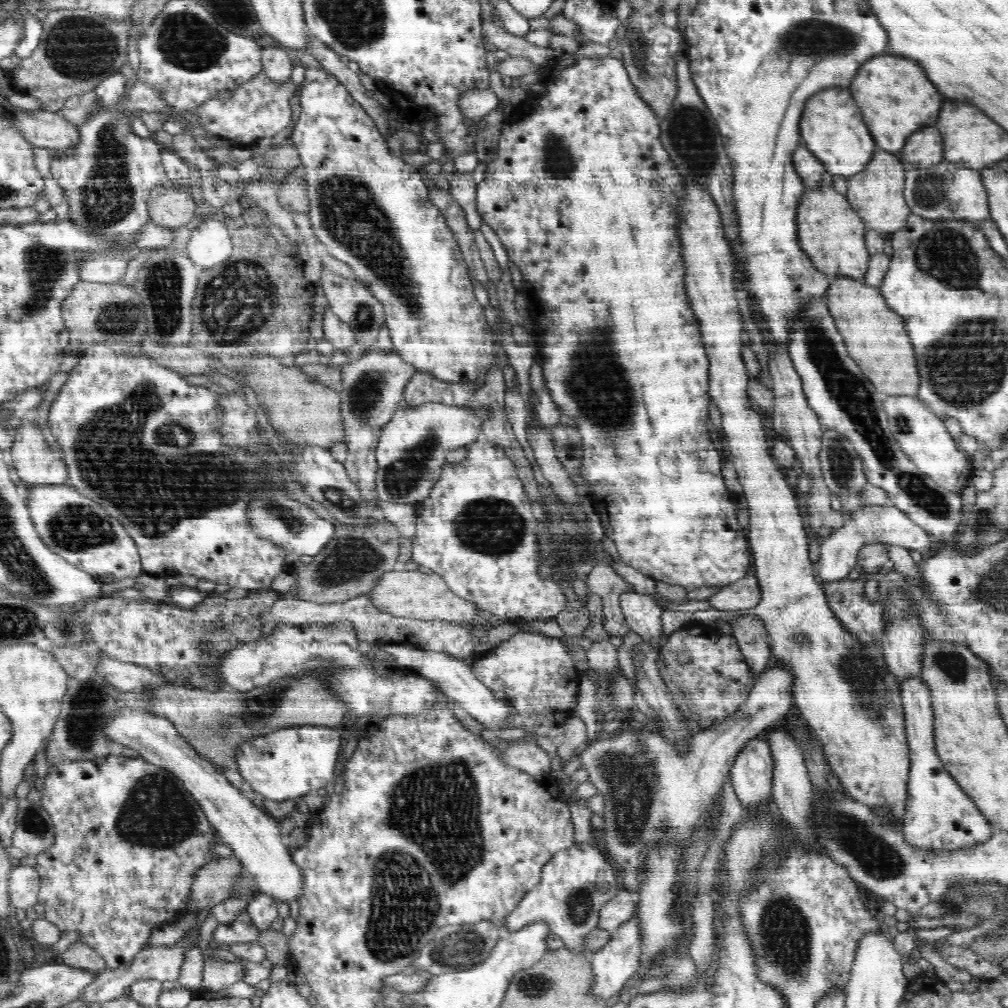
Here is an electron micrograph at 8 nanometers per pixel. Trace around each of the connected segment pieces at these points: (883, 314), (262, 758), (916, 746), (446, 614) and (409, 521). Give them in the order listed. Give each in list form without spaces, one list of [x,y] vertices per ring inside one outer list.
[[[838,276],[828,286],[825,299],[839,333],[846,340],[848,354],[856,360],[864,376],[875,386],[876,391],[884,396],[916,396],[920,388],[920,380],[918,380],[918,372],[916,372],[912,344],[910,344],[910,338],[906,336],[906,330],[904,330],[904,320],[888,308],[879,289],[859,279]]]
[[[304,724],[280,728],[276,732],[242,742],[236,752],[236,766],[245,784],[264,798],[277,801],[296,799],[319,788],[331,788],[336,779],[334,770],[340,744],[342,738],[333,727]]]
[[[919,676],[904,680],[901,685],[901,703],[905,716],[905,733],[911,757],[907,778],[907,802],[903,815],[903,840],[917,848],[931,848],[935,852],[956,852],[960,848],[974,848],[990,840],[993,828],[980,813],[974,801],[956,783],[944,768],[935,751],[934,713],[930,689]]]
[[[397,568],[380,577],[370,590],[371,603],[380,612],[389,612],[392,616],[414,620],[442,620],[455,623],[468,623],[478,619],[477,604],[464,600],[448,588],[443,578],[436,573],[425,574],[420,571],[405,571]]]
[[[378,499],[377,512],[380,517],[396,525],[400,530],[401,536],[412,540],[416,534],[417,505],[413,504],[394,504]]]

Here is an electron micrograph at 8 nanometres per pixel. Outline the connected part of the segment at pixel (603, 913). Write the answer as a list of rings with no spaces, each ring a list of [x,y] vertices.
[[[623,889],[600,909],[598,929],[612,934],[636,912],[639,902],[638,893],[630,893]]]

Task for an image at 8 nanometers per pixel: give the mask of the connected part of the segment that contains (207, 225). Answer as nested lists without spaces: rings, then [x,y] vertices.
[[[209,216],[203,223],[189,233],[192,234],[188,242],[188,256],[192,262],[212,268],[218,263],[228,260],[233,253],[231,229],[225,221]]]

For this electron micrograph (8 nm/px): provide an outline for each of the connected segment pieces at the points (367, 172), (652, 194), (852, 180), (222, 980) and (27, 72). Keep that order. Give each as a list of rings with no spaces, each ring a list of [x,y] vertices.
[[[314,67],[305,70],[305,78],[300,89],[301,111],[291,136],[288,138],[295,144],[301,164],[305,169],[305,181],[307,182],[307,195],[309,196],[309,220],[315,236],[324,244],[330,256],[342,260],[348,264],[352,272],[359,279],[362,279],[372,294],[384,304],[384,314],[388,324],[389,334],[393,342],[393,348],[408,364],[436,377],[437,380],[448,384],[472,384],[472,382],[483,382],[487,370],[495,360],[495,350],[493,347],[492,329],[486,317],[484,316],[484,307],[477,301],[474,284],[470,278],[468,263],[463,259],[461,248],[453,235],[452,229],[446,225],[446,220],[442,212],[432,204],[428,196],[428,188],[423,182],[423,178],[414,164],[408,165],[402,159],[402,156],[396,156],[389,152],[387,140],[382,137],[382,133],[376,127],[372,117],[364,110],[361,104],[358,104],[348,92],[339,84],[339,80],[324,68],[315,69]]]
[[[615,53],[602,56],[601,58],[589,58],[579,57],[578,60],[571,66],[565,67],[561,70],[559,77],[553,82],[547,81],[546,78],[538,82],[538,88],[540,90],[540,98],[532,99],[521,103],[515,111],[515,115],[518,118],[513,123],[506,121],[501,128],[501,136],[498,141],[498,153],[495,155],[495,159],[487,163],[487,169],[485,172],[484,181],[478,184],[476,191],[476,210],[479,212],[482,222],[486,222],[498,236],[498,240],[504,245],[504,250],[507,252],[510,262],[514,262],[514,266],[520,270],[520,274],[524,280],[522,291],[528,298],[529,308],[531,310],[531,317],[534,320],[537,328],[532,331],[533,341],[536,340],[536,346],[538,348],[536,354],[536,362],[540,362],[542,366],[542,372],[544,381],[546,381],[546,389],[548,393],[552,395],[552,401],[556,404],[556,407],[560,409],[562,415],[569,416],[576,423],[576,429],[582,436],[582,445],[584,452],[582,455],[588,460],[582,460],[582,466],[580,466],[580,476],[590,484],[590,494],[594,496],[594,504],[596,506],[604,506],[604,514],[600,514],[603,520],[603,528],[605,529],[605,535],[611,538],[618,551],[619,560],[624,564],[635,568],[638,572],[644,574],[644,576],[653,578],[655,581],[664,582],[666,584],[677,584],[678,586],[684,586],[686,590],[692,590],[694,588],[700,588],[700,586],[725,586],[740,580],[740,578],[746,577],[748,567],[752,564],[753,558],[750,552],[749,542],[746,532],[738,523],[736,516],[736,504],[739,497],[744,496],[744,493],[738,494],[737,492],[729,492],[725,485],[722,473],[720,473],[720,464],[722,464],[721,453],[719,452],[719,445],[714,437],[708,433],[708,424],[711,424],[709,418],[709,408],[711,404],[711,397],[709,396],[709,378],[708,378],[708,355],[706,347],[702,343],[702,335],[700,335],[700,323],[692,311],[692,305],[690,305],[690,299],[686,295],[686,285],[684,282],[684,259],[682,259],[682,249],[680,248],[680,235],[678,235],[678,226],[680,226],[680,200],[684,198],[685,181],[683,177],[678,174],[675,169],[674,163],[669,158],[669,154],[664,150],[663,144],[660,142],[661,128],[656,113],[652,111],[652,107],[648,106],[648,103],[638,95],[634,83],[629,79],[629,74],[625,69],[624,63],[619,55]]]
[[[878,150],[862,171],[847,178],[847,201],[860,215],[868,230],[894,233],[904,228],[911,215],[903,195],[907,167],[899,155]]]
[[[210,958],[210,960],[203,960],[202,973],[202,988],[209,991],[218,991],[222,988],[231,989],[235,982],[242,981],[244,976],[244,969],[240,963],[227,962],[219,958]]]
[[[62,8],[41,16],[43,36],[36,51],[28,58],[22,59],[13,70],[6,69],[5,75],[10,77],[10,84],[18,94],[28,94],[40,100],[42,111],[57,112],[71,96],[80,96],[92,92],[108,76],[120,72],[120,68],[128,62],[129,32],[133,24],[129,20],[110,20],[101,14],[76,8]]]

